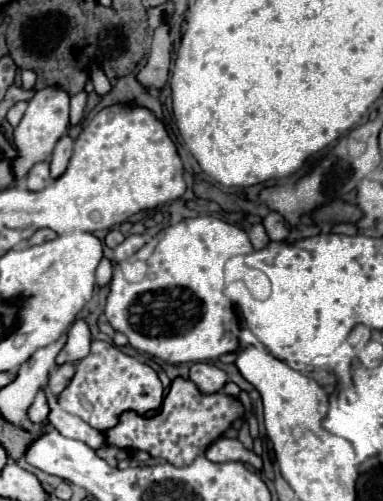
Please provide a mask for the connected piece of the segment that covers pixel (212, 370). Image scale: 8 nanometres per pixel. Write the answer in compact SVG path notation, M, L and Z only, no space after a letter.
M192 363L190 365L190 379L198 385L202 393L216 393L228 381L226 373L212 363Z

